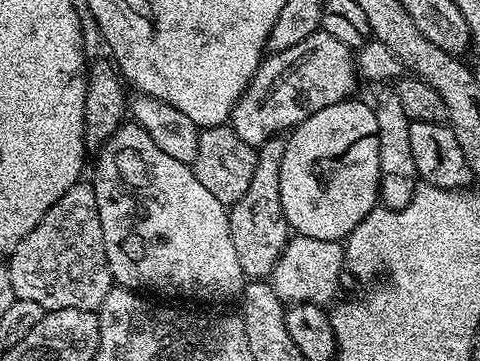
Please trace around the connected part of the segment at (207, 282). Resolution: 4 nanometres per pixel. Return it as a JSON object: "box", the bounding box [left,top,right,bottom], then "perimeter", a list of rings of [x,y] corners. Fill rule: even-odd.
{"box":[91,120,247,299],"perimeter":[[[129,120],[118,126],[114,134],[110,134],[109,138],[96,151],[95,158],[97,163],[93,166],[93,177],[91,183],[95,192],[95,200],[97,201],[99,223],[102,224],[103,245],[106,249],[107,264],[110,265],[110,274],[114,283],[119,286],[126,286],[128,290],[136,290],[138,292],[150,292],[154,290],[157,294],[170,294],[173,298],[233,298],[236,299],[240,295],[247,279],[239,266],[238,257],[234,249],[234,243],[231,240],[231,231],[228,227],[229,211],[211,196],[199,184],[192,165],[188,162],[180,162],[171,156],[167,156],[167,152],[163,152],[163,148],[159,148],[159,144],[155,144],[155,140],[151,140],[151,136],[147,136],[147,132],[136,122]]]}

